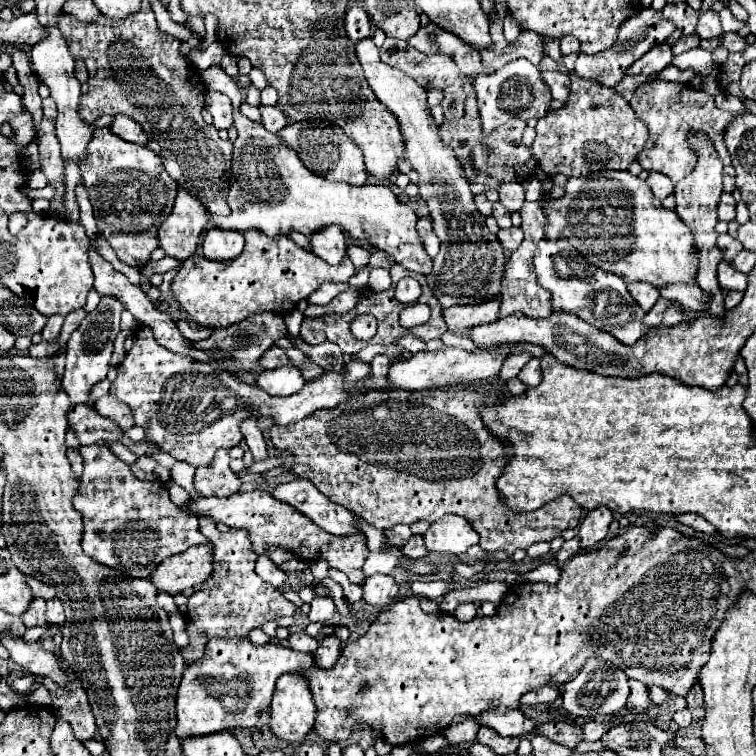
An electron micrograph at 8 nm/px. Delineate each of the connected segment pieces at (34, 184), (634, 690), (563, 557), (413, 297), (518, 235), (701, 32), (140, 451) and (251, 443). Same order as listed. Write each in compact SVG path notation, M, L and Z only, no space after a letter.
M36 170L36 173L30 173L27 177L27 185L33 189L41 189L48 185L48 180L42 171Z
M630 679L630 697L626 701L626 709L636 711L636 713L642 713L642 711L646 711L650 707L652 707L652 701L650 701L648 689L642 683Z
M574 537L574 539L570 539L570 541L564 541L564 545L560 547L560 551L556 553L558 565L564 565L564 563L566 563L570 557L574 557L578 551L580 551L580 539L578 539L578 537Z
M411 277L401 279L396 284L395 297L402 303L416 303L420 297L420 284Z
M510 227L510 229L500 229L496 237L498 237L498 241L502 243L502 247L506 251L514 251L522 243L522 237L524 235L522 235L522 229L520 227Z
M706 11L700 15L698 25L696 25L696 35L700 39L714 39L722 33L722 25L720 25L720 15L716 11Z
M122 435L122 441L120 443L124 443L134 455L138 455L138 457L142 457L142 455L152 455L152 453L160 453L160 447L158 445L154 445L154 443L150 443L148 439L144 439L144 441L132 441L132 439L128 439L126 435Z
M252 417L250 421L246 419L246 421L242 423L242 433L244 433L244 439L246 439L248 449L252 451L254 461L264 461L264 459L268 459L268 449L266 449L264 435L262 435L262 431L258 429L254 417Z

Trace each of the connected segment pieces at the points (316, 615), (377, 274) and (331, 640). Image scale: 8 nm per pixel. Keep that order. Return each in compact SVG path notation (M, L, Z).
M316 595L310 605L312 605L312 609L308 613L308 619L318 621L318 623L328 623L336 611L334 601L330 597L324 597L324 595Z
M370 269L370 281L368 285L376 291L382 293L390 287L390 273L386 269Z
M328 635L320 643L318 651L314 653L314 659L322 661L322 667L326 669L326 667L332 667L340 659L340 653L342 653L342 641L336 635Z

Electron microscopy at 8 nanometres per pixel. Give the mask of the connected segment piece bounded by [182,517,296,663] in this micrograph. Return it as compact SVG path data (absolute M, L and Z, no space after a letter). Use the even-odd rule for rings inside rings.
M200 517L200 531L216 545L214 549L214 575L188 599L188 625L186 631L190 635L190 645L182 649L186 663L194 663L204 655L204 647L212 637L246 637L254 627L262 627L266 621L272 621L278 615L294 615L294 603L284 599L284 595L262 581L254 571L256 553L250 545L250 535L246 529L230 529L220 533L216 525Z

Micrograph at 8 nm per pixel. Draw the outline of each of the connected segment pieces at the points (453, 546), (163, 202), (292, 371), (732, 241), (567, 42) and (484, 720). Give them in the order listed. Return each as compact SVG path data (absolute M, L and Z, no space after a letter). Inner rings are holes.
M444 515L426 531L426 549L432 553L452 553L462 555L468 547L476 545L478 533L474 527L458 515Z
M96 129L88 145L88 157L80 165L84 187L90 195L100 233L108 239L118 259L142 267L158 247L158 225L168 217L178 193L176 181L166 173L160 157L144 145L126 143L110 129Z
M284 365L276 369L268 369L258 375L256 385L264 389L268 395L278 395L278 397L288 397L292 393L298 393L304 385L304 377L298 367L294 365Z
M729 233L719 234L717 246L724 255L724 260L731 263L734 257L743 250L743 246L736 238Z
M566 35L566 37L562 37L562 39L560 39L560 49L562 49L562 53L564 53L564 55L578 53L578 51L580 51L580 41L578 41L576 37Z
M498 707L490 709L486 713L480 713L474 717L480 725L486 725L494 731L498 731L502 737L524 737L530 731L536 729L534 721L522 715L520 709L508 709L508 707Z

